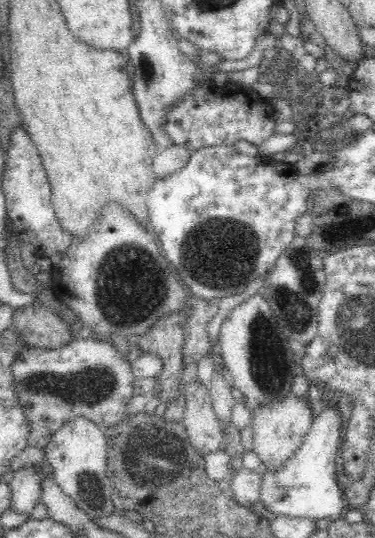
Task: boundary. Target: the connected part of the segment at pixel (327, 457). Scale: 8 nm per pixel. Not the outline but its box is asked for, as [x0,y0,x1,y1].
[259,402,345,520]

